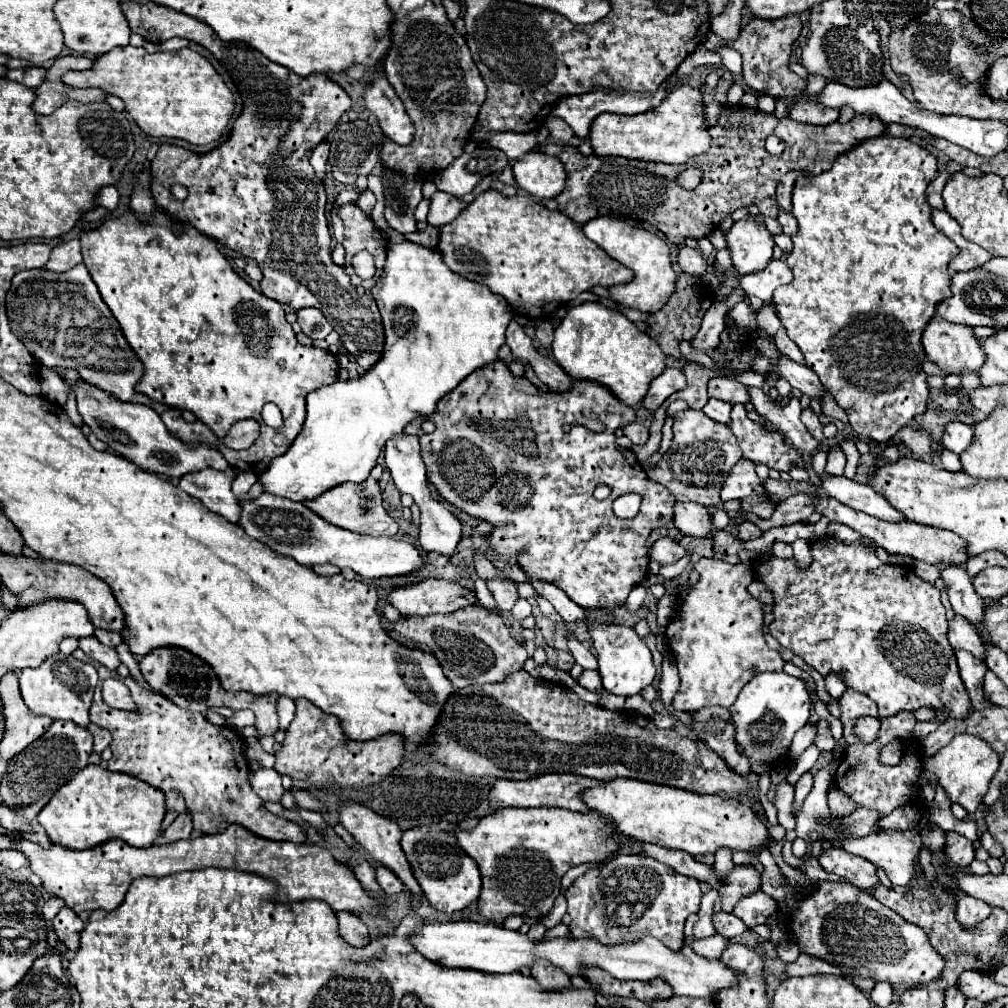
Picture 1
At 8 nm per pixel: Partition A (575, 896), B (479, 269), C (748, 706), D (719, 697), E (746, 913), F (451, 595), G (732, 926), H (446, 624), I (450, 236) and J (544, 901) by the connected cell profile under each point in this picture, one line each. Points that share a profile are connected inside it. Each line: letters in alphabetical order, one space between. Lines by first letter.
A
B I
C
D
E
F
G
H
J

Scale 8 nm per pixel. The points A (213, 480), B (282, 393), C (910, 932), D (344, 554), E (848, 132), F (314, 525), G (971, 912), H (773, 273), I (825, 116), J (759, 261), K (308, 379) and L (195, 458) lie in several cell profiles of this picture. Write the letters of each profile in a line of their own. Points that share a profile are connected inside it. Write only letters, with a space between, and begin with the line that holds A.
A
B K
C
D F
E
G
H
I
J
L

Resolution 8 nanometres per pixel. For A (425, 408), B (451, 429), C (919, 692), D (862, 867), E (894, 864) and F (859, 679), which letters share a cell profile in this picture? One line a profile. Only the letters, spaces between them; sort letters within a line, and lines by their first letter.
A
B
C F
D
E

